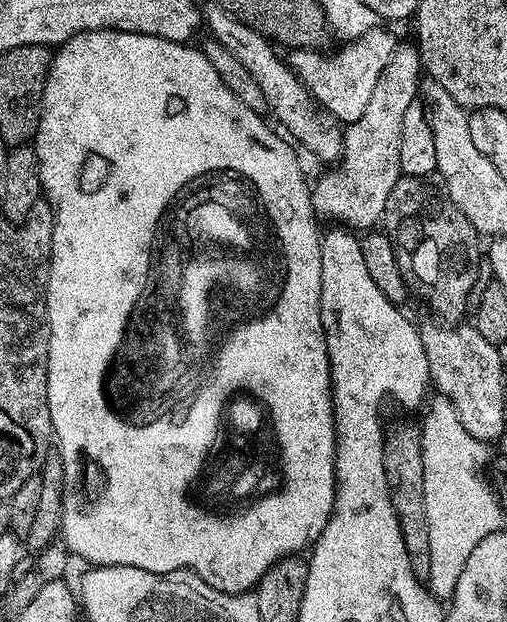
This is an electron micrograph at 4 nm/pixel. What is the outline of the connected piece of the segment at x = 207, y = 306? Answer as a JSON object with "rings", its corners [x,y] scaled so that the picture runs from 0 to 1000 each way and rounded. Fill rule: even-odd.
{"rings":[[[199,45],[199,47],[197,47],[197,48],[181,48],[181,50],[179,50],[179,51],[158,51],[158,53],[154,53],[154,55],[150,55],[150,56],[148,56],[148,58],[142,58],[142,59],[138,59],[138,61],[134,61],[134,63],[132,63],[132,64],[128,64],[128,68],[126,68],[126,69],[122,69],[122,71],[118,71],[118,72],[112,72],[112,77],[110,77],[110,82],[108,82],[108,84],[107,84],[107,85],[105,85],[105,90],[103,90],[103,95],[101,95],[101,98],[99,98],[99,111],[97,111],[97,113],[95,113],[95,125],[93,125],[93,127],[91,127],[91,133],[89,133],[89,135],[85,135],[85,137],[83,137],[83,188],[81,188],[81,190],[77,190],[77,191],[75,191],[75,212],[73,212],[73,215],[71,215],[71,217],[67,217],[67,222],[65,222],[65,227],[63,227],[63,236],[65,236],[65,241],[67,241],[67,246],[69,246],[69,248],[71,248],[71,254],[73,254],[73,256],[75,256],[75,265],[77,265],[77,267],[79,267],[79,280],[81,280],[81,281],[83,281],[83,305],[85,305],[85,310],[87,310],[87,318],[89,318],[89,320],[91,320],[91,322],[93,322],[93,325],[95,325],[95,326],[99,326],[99,334],[101,334],[101,336],[103,336],[103,338],[105,338],[105,339],[107,339],[107,368],[105,368],[105,370],[103,370],[103,383],[101,383],[101,384],[99,384],[99,445],[95,445],[95,447],[93,447],[93,449],[91,449],[91,461],[93,461],[93,466],[91,466],[91,516],[93,516],[93,518],[95,518],[95,524],[97,524],[97,526],[99,526],[99,555],[97,555],[97,556],[95,556],[95,588],[93,588],[93,590],[91,590],[91,600],[93,600],[93,601],[95,601],[95,640],[97,640],[97,641],[99,641],[99,686],[101,686],[101,690],[103,690],[103,701],[105,701],[105,706],[107,706],[107,707],[108,707],[108,709],[110,709],[110,714],[112,714],[112,707],[114,707],[114,715],[110,715],[110,725],[112,725],[112,728],[114,728],[114,730],[116,730],[116,733],[120,733],[120,736],[122,736],[122,740],[124,740],[124,830],[122,830],[122,842],[120,842],[120,854],[118,854],[118,868],[120,868],[120,873],[124,873],[124,875],[128,875],[128,878],[130,878],[130,886],[132,886],[132,887],[136,887],[136,889],[140,889],[140,891],[144,891],[144,892],[146,892],[146,894],[148,894],[148,895],[154,895],[154,894],[164,894],[164,897],[166,897],[166,899],[170,899],[170,900],[172,900],[172,902],[170,902],[170,904],[168,904],[168,905],[170,905],[170,907],[172,907],[172,908],[178,908],[178,910],[191,910],[191,908],[195,908],[195,907],[203,907],[203,908],[205,908],[205,910],[268,910],[268,912],[270,912],[270,913],[274,913],[274,915],[276,915],[276,916],[300,916],[300,918],[302,918],[302,920],[306,920],[306,921],[308,921],[308,923],[331,923],[331,921],[333,921],[333,920],[337,920],[337,918],[339,918],[339,916],[355,916],[355,915],[357,915],[357,913],[373,913],[373,915],[375,915],[375,918],[379,918],[379,920],[385,920],[385,921],[387,921],[387,923],[389,923],[389,924],[391,924],[391,929],[393,929],[393,932],[396,932],[396,934],[398,934],[398,937],[402,937],[402,939],[406,939],[406,941],[410,941],[410,942],[412,942],[412,945],[424,945],[424,949],[426,949],[426,950],[430,950],[430,952],[450,952],[450,953],[456,953],[456,955],[485,955],[485,953],[491,953],[491,952],[493,952],[493,950],[495,950],[495,947],[499,947],[499,945],[501,945],[501,944],[503,944],[503,941],[507,941],[507,936],[509,936],[509,929],[511,929],[511,928],[513,928],[513,926],[519,926],[519,923],[523,923],[523,920],[527,920],[527,918],[529,918],[529,916],[531,916],[531,913],[535,913],[535,910],[538,910],[538,908],[540,908],[540,907],[542,907],[542,904],[546,904],[546,902],[548,902],[548,900],[552,900],[552,899],[556,899],[556,895],[558,895],[558,894],[576,894],[576,892],[582,892],[582,891],[596,891],[596,889],[602,889],[602,887],[604,887],[604,886],[606,886],[606,883],[609,883],[609,881],[611,881],[611,879],[613,879],[613,878],[617,878],[617,875],[621,875],[621,873],[623,873],[623,871],[625,871],[625,870],[627,870],[627,867],[629,867],[629,865],[631,865],[631,859],[633,859],[633,857],[635,857],[635,854],[637,854],[637,852],[639,852],[639,846],[647,846],[647,833],[649,833],[649,831],[651,831],[651,828],[653,828],[653,826],[655,826],[655,820],[657,820],[657,818],[659,818],[659,809],[661,809],[661,807],[663,807],[663,781],[665,781],[665,780],[667,780],[667,777],[665,777],[665,775],[663,775],[663,730],[665,730],[665,728],[667,728],[667,725],[665,725],[665,723],[663,723],[663,698],[661,698],[661,696],[659,696],[659,695],[657,695],[657,693],[659,693],[659,641],[657,641],[657,640],[655,640],[655,633],[653,633],[653,632],[651,632],[651,577],[649,577],[649,576],[647,576],[647,569],[645,569],[645,568],[643,568],[643,566],[641,566],[641,564],[643,564],[643,539],[641,539],[641,537],[639,537],[639,524],[637,524],[637,523],[635,523],[635,519],[633,519],[633,518],[631,518],[631,421],[633,421],[633,420],[635,420],[635,379],[633,379],[633,378],[631,378],[631,371],[629,371],[629,373],[627,373],[627,360],[629,360],[629,362],[631,362],[631,354],[629,354],[629,349],[625,349],[625,347],[621,347],[621,346],[619,346],[619,333],[617,333],[617,331],[615,331],[615,325],[613,325],[613,323],[611,323],[611,312],[613,312],[613,307],[615,307],[615,302],[613,302],[613,297],[611,297],[611,296],[609,296],[609,294],[607,294],[607,285],[606,285],[606,283],[604,283],[604,281],[602,281],[602,278],[598,278],[598,277],[596,277],[596,273],[594,273],[594,270],[592,270],[592,264],[590,264],[590,260],[586,260],[586,254],[584,254],[584,248],[582,248],[582,246],[580,246],[580,240],[578,240],[578,236],[576,236],[576,232],[572,232],[572,230],[568,230],[568,228],[556,228],[556,227],[554,227],[554,225],[552,225],[552,222],[548,222],[548,220],[546,220],[546,217],[544,217],[544,215],[542,215],[542,212],[540,212],[540,207],[538,207],[538,204],[535,204],[535,201],[533,201],[533,199],[531,199],[531,198],[527,198],[527,201],[525,201],[525,199],[523,199],[523,196],[521,196],[521,195],[517,195],[517,191],[519,191],[519,188],[517,188],[517,186],[515,186],[515,185],[511,185],[511,182],[505,182],[505,180],[499,180],[499,178],[497,178],[497,177],[489,177],[489,170],[481,170],[481,164],[473,164],[473,158],[465,158],[465,151],[458,151],[458,145],[450,145],[450,138],[442,138],[442,130],[438,130],[438,129],[436,129],[436,127],[434,127],[434,119],[426,119],[426,106],[418,106],[418,100],[410,100],[410,93],[408,93],[408,92],[406,92],[406,90],[404,90],[404,87],[402,87],[402,85],[398,85],[398,80],[396,80],[396,76],[391,76],[391,74],[383,74],[383,77],[373,77],[373,76],[375,76],[375,74],[377,74],[377,72],[375,72],[375,71],[373,71],[373,69],[367,69],[367,68],[353,68],[353,66],[349,66],[349,64],[333,64],[333,63],[331,63],[331,61],[316,61],[316,59],[314,59],[314,58],[302,58],[302,56],[300,56],[300,55],[276,55],[276,53],[274,53],[274,51],[239,51],[239,50],[237,50],[237,48],[229,48],[229,47],[227,47],[227,45]],[[485,637],[503,637],[503,640],[505,640],[505,641],[509,641],[509,643],[511,643],[511,646],[513,646],[513,648],[517,648],[517,650],[519,650],[519,653],[521,653],[521,654],[525,654],[525,656],[527,656],[527,659],[529,659],[529,661],[527,661],[527,664],[529,664],[529,675],[548,675],[548,701],[556,701],[556,714],[564,714],[564,741],[560,741],[560,743],[558,743],[558,744],[556,744],[556,746],[558,746],[558,748],[560,748],[560,751],[562,751],[562,752],[564,752],[564,791],[556,791],[556,797],[533,797],[533,804],[517,804],[517,810],[501,810],[501,817],[493,817],[493,823],[477,823],[477,830],[462,830],[462,797],[477,797],[477,743],[485,743],[485,741],[491,741],[491,740],[493,740],[493,738],[495,738],[495,733],[493,733],[493,725],[497,725],[497,723],[499,723],[499,720],[501,720],[501,719],[505,719],[505,717],[507,717],[507,714],[509,714],[509,707],[507,707],[507,704],[505,704],[505,703],[501,703],[501,699],[505,699],[505,698],[507,698],[507,695],[509,695],[509,693],[513,693],[513,691],[515,691],[515,688],[517,688],[517,693],[519,693],[519,688],[521,688],[521,675],[515,675],[515,672],[513,672],[513,670],[509,670],[509,669],[462,669],[462,670],[454,670],[454,669],[446,669],[446,654],[450,654],[450,653],[452,653],[452,650],[454,650],[454,648],[462,648],[462,656],[464,656],[464,659],[465,659],[465,661],[469,661],[469,662],[477,662],[477,661],[481,661],[481,659],[483,659],[483,656],[485,656],[485,650],[483,650],[483,643],[485,643]],[[422,725],[430,725],[430,727],[438,727],[438,725],[446,725],[446,733],[448,733],[448,736],[450,736],[450,738],[454,738],[454,740],[462,740],[462,741],[460,741],[460,743],[458,743],[458,746],[422,746]]]}

